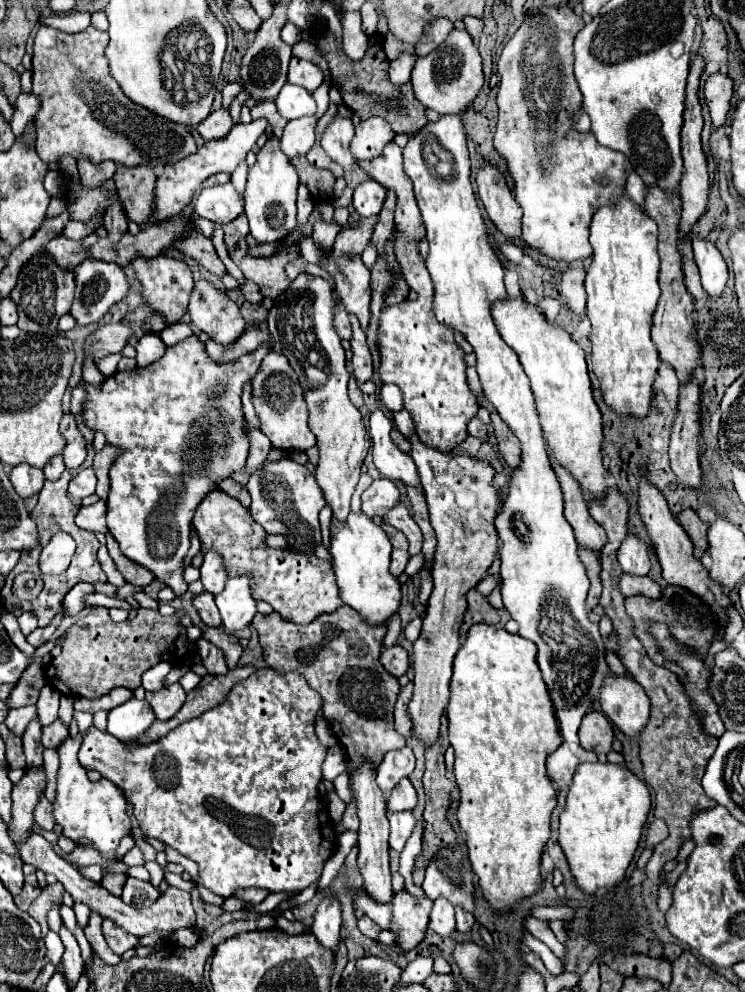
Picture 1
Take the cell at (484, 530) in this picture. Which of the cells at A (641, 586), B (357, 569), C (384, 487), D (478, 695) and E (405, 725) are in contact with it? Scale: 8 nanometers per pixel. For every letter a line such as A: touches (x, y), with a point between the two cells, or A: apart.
A: apart
B: apart
C: apart
D: touches (451, 675)
E: touches (408, 709)

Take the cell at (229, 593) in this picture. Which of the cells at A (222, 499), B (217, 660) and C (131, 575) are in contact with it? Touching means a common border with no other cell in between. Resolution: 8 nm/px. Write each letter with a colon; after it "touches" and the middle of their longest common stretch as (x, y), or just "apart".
A: touches (249, 585)
B: apart
C: apart

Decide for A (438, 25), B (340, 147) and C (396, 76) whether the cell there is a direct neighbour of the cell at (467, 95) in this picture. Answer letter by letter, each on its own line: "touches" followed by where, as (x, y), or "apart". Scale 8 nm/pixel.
A: touches (437, 46)
B: apart
C: touches (412, 69)

